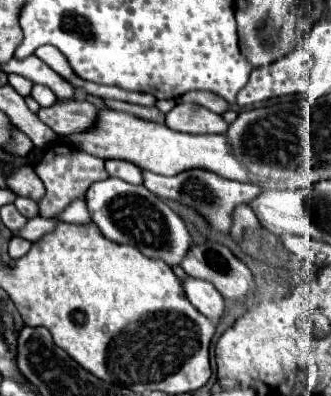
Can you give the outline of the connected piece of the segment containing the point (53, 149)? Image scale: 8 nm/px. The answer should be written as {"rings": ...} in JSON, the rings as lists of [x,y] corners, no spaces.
{"rings":[[[51,144],[49,148],[45,148],[41,160],[35,164],[35,172],[47,188],[45,198],[39,202],[41,216],[47,216],[47,218],[53,218],[53,216],[61,214],[73,200],[85,198],[87,190],[93,182],[99,182],[99,180],[107,178],[107,172],[105,172],[105,166],[103,166],[101,158],[85,154],[85,152],[81,152],[81,150],[77,150],[69,144]]]}

